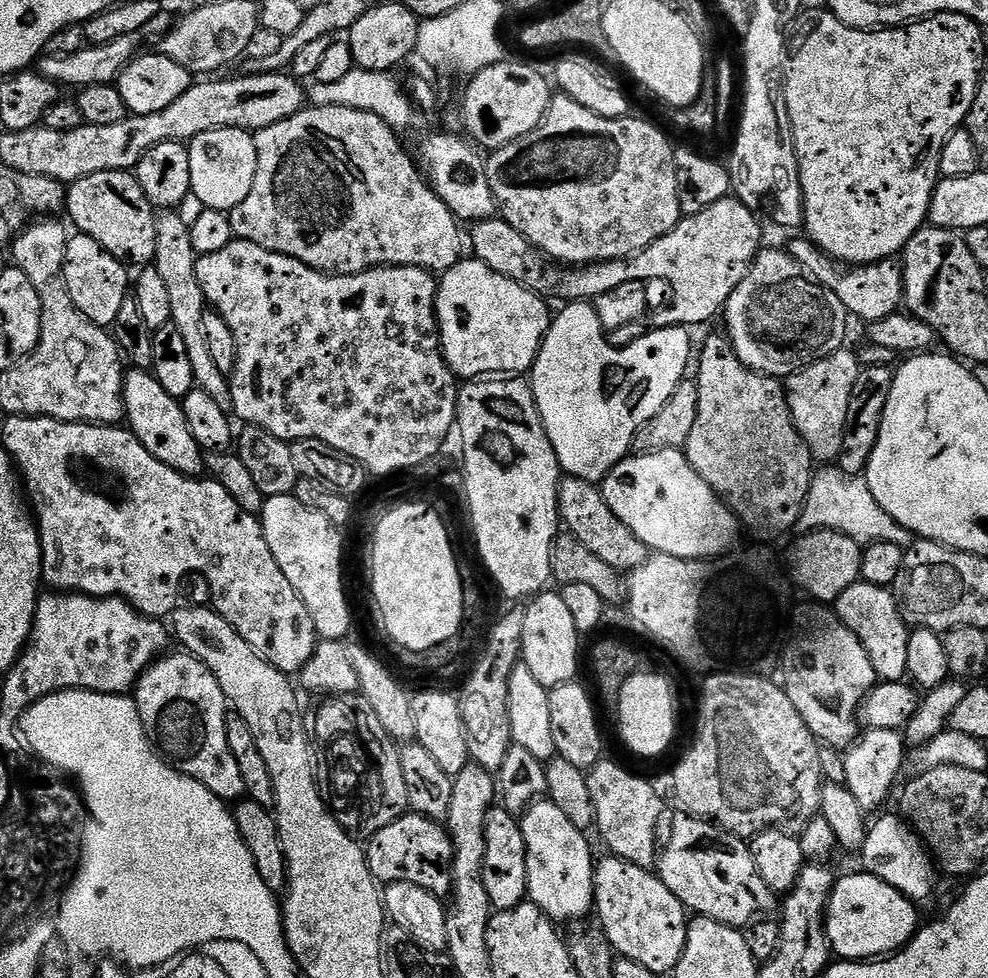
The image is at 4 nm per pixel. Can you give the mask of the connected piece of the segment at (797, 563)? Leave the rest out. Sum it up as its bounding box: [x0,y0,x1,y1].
[792,530,864,602]

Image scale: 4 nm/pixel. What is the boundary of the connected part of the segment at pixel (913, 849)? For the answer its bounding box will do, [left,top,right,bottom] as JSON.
[862,815,938,902]

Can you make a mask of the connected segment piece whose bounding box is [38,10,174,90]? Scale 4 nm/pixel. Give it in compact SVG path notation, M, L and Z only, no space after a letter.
M162 10L151 22L146 22L146 26L142 26L140 32L126 34L126 38L118 38L115 42L106 42L106 46L90 44L78 50L77 53L65 56L41 55L38 61L38 71L50 82L63 86L65 89L68 87L79 90L95 84L116 84L127 64L145 51L144 44L150 43L151 40L152 43L160 41L171 30L173 23L174 16L171 16L168 10Z

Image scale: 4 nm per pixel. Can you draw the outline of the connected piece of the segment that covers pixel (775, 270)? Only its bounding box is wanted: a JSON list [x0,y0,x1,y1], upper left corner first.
[722,247,850,378]

